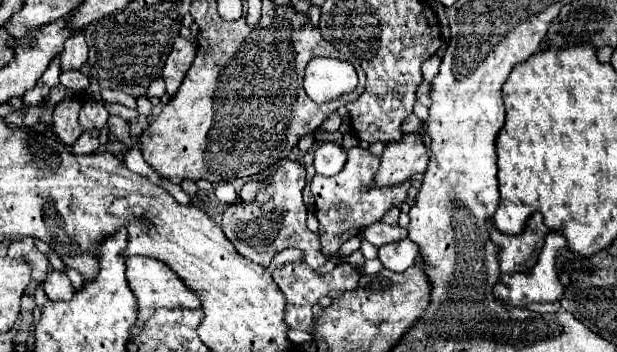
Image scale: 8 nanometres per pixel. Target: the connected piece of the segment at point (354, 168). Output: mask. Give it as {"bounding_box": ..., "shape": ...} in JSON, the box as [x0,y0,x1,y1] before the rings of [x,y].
{"bounding_box":[311,146,409,256],"shape":[[[353,146],[351,150],[347,150],[347,162],[345,162],[345,166],[343,166],[343,170],[339,174],[335,174],[331,178],[319,176],[319,174],[313,176],[311,192],[313,192],[313,198],[315,198],[315,214],[317,214],[317,220],[319,220],[319,238],[321,238],[321,252],[323,254],[337,256],[338,250],[344,242],[353,236],[357,236],[365,226],[379,222],[391,206],[395,206],[395,204],[399,204],[401,200],[407,198],[409,182],[399,184],[399,186],[391,186],[391,188],[373,188],[373,176],[375,176],[375,172],[379,168],[379,162],[381,160],[377,156],[373,156],[369,150]]]}

